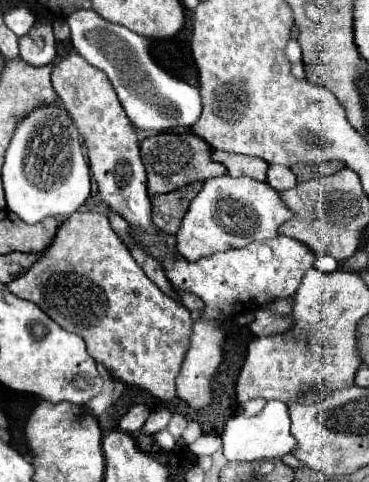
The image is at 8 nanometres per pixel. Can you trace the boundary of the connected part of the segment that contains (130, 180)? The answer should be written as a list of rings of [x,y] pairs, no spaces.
[[[70,54],[60,60],[52,72],[52,84],[60,104],[74,120],[80,138],[88,150],[90,170],[98,184],[102,200],[114,208],[134,232],[158,232],[150,218],[150,196],[146,192],[146,170],[140,160],[140,148],[134,124],[126,118],[126,112],[108,80],[108,76],[88,64],[80,54]]]

